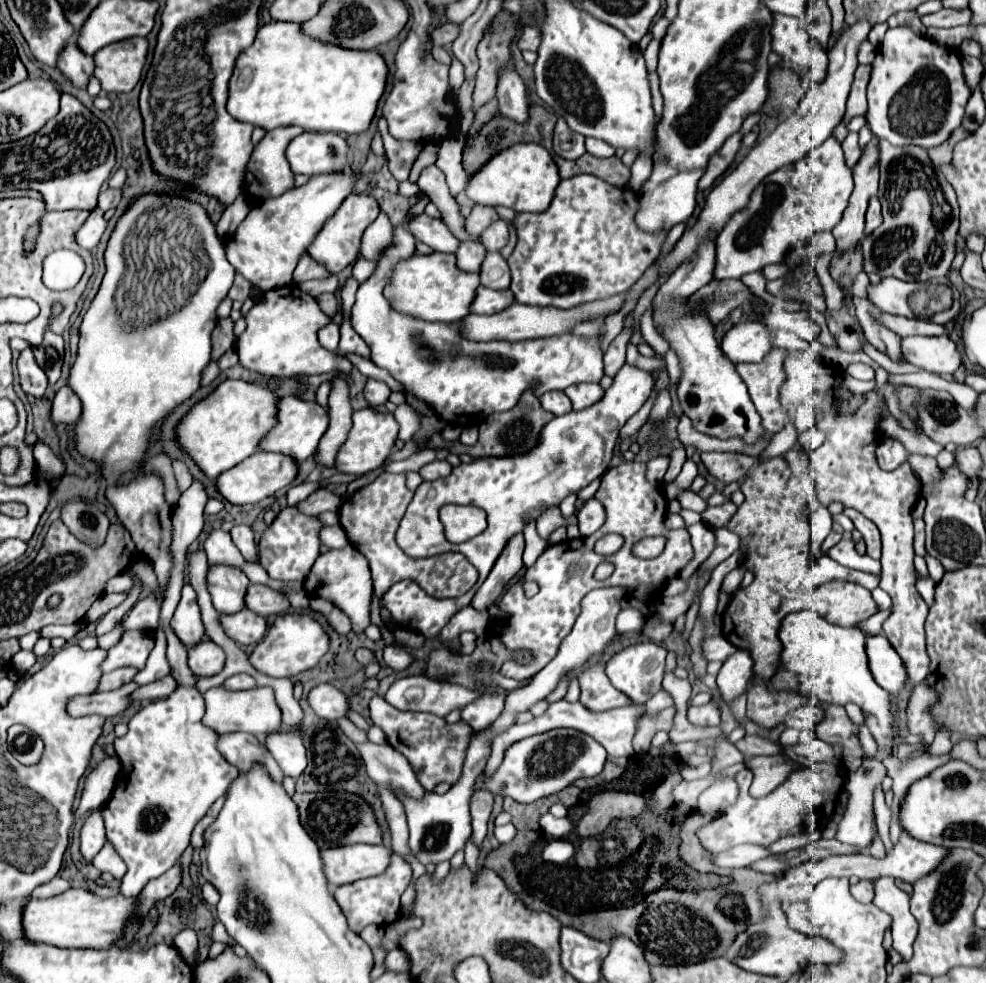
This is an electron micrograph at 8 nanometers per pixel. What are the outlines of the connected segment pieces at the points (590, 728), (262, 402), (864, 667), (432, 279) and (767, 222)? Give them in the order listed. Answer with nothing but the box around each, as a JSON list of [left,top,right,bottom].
[[486,700,644,772],[176,380,278,478],[768,610,950,816],[384,254,480,322],[714,138,852,278]]

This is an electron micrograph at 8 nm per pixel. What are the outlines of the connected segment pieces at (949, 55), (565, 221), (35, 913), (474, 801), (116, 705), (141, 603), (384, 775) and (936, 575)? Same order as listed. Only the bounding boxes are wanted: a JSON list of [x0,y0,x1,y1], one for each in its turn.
[[866,28,970,148],[508,174,666,310],[24,888,138,948],[470,790,494,846],[68,682,138,718],[122,594,162,632],[356,742,426,798],[926,556,944,582]]

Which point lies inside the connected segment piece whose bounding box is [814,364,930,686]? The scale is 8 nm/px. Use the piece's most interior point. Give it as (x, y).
(886, 498)

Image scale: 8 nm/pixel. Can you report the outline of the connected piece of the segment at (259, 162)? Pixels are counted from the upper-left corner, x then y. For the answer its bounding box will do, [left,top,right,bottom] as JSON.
[242,126,302,204]

